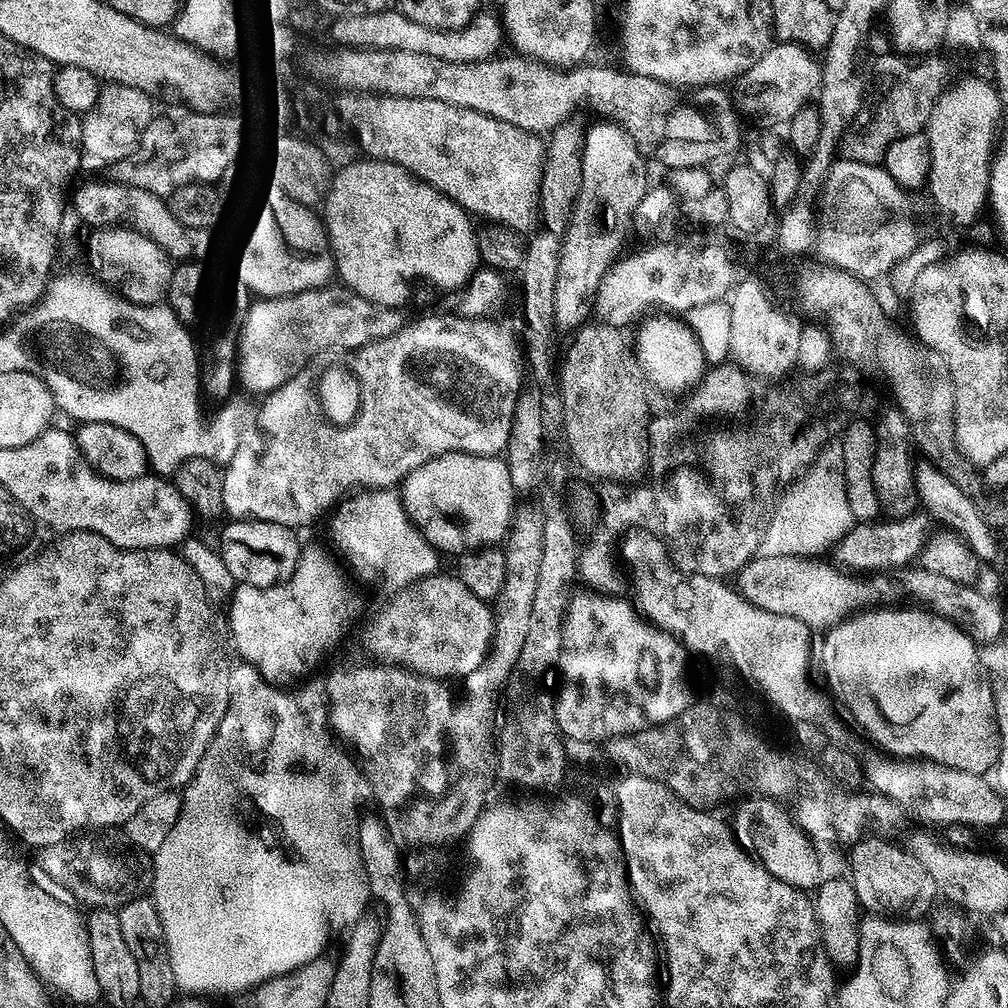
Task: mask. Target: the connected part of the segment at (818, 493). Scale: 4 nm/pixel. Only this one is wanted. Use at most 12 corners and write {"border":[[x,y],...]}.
{"border":[[842,446],[815,453],[764,532],[767,555],[820,558],[853,528]]}

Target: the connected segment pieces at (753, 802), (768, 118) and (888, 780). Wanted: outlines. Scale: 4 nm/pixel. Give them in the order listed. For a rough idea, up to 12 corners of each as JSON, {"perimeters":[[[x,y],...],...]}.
{"perimeters":[[[748,798],[734,819],[736,841],[793,890],[822,873],[796,868],[806,840],[771,799]],[[773,43],[735,81],[735,107],[787,125],[820,91],[820,64]],[[873,750],[873,793],[921,825],[995,829],[1006,801],[983,775]]]}

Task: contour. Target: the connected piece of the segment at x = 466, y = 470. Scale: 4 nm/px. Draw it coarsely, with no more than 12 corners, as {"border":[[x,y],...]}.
{"border":[[447,452],[402,481],[437,553],[507,537],[507,459]]}

